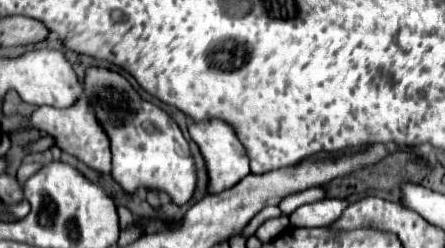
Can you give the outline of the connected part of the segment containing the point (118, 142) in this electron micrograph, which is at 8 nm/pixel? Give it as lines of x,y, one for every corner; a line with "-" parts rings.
89,66
81,80
89,96
89,110
105,130
113,154
113,178
127,190
157,188
167,192
175,204
185,204
197,188
197,168
189,144
175,120
159,106
143,100
131,82
119,72

